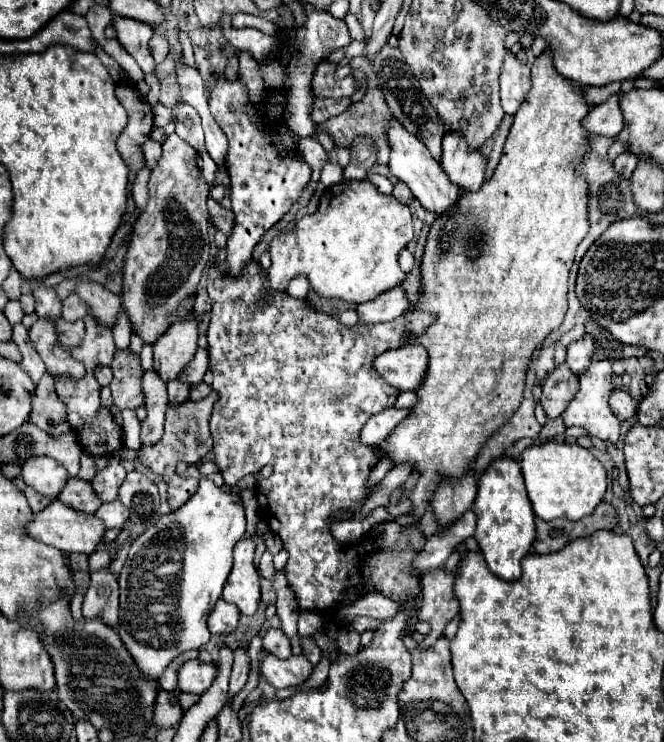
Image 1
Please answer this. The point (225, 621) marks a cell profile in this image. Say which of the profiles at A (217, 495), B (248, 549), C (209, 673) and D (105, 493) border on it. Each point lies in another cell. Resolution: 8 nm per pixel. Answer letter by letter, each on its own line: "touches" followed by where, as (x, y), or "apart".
A: touches (209, 614)
B: touches (233, 604)
C: apart
D: apart

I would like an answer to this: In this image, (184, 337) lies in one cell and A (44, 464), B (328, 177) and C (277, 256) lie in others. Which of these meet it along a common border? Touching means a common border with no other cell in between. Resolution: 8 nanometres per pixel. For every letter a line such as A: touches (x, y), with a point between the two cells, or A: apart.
A: apart
B: apart
C: apart

